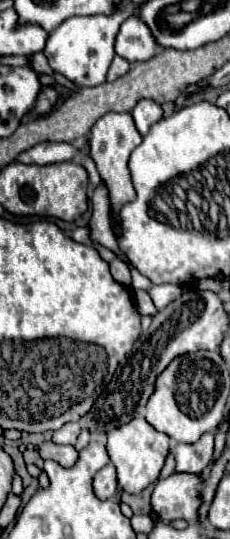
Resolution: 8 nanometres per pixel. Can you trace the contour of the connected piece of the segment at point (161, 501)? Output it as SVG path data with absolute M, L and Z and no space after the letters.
M173 473L169 479L155 483L155 511L161 521L185 519L197 521L201 477L193 473Z

